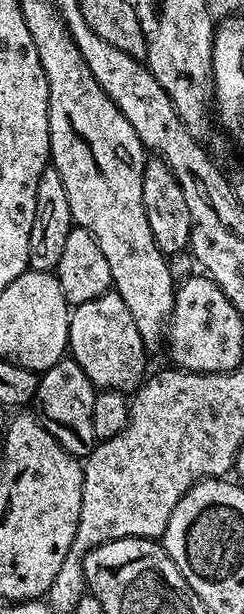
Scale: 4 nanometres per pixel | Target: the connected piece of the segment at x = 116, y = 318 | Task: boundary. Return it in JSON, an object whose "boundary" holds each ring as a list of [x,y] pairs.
{"boundary":[[[110,288],[103,296],[95,296],[95,300],[87,300],[87,304],[72,307],[69,316],[69,345],[68,353],[77,361],[79,368],[87,372],[97,390],[117,390],[120,394],[128,395],[136,391],[147,377],[145,357],[147,351],[139,336],[139,328],[135,328],[135,320],[131,312],[127,312],[127,304],[123,304],[123,296]]]}

